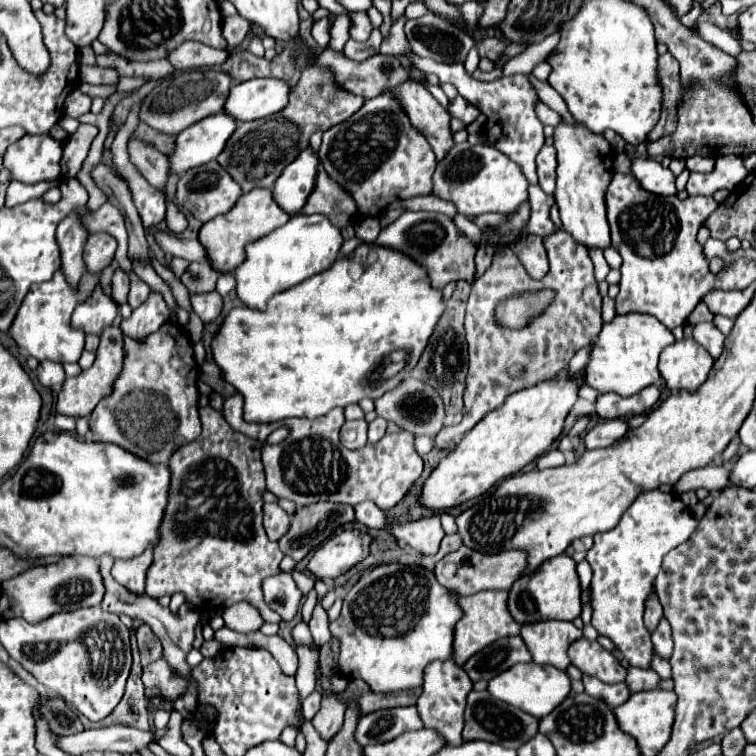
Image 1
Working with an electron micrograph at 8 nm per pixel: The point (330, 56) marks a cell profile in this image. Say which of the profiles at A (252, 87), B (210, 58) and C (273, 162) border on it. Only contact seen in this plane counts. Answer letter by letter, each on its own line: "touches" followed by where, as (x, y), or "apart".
A: apart
B: apart
C: touches (335, 84)

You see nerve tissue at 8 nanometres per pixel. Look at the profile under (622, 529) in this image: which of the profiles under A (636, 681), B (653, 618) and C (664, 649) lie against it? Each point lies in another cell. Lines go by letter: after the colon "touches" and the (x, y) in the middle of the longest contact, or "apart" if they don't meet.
A: touches (640, 667)
B: touches (643, 614)
C: touches (652, 643)

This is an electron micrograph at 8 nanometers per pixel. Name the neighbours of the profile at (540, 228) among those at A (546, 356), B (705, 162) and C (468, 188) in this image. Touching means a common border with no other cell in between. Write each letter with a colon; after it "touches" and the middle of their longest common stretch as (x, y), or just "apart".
A: touches (551, 233)
B: apart
C: touches (527, 192)

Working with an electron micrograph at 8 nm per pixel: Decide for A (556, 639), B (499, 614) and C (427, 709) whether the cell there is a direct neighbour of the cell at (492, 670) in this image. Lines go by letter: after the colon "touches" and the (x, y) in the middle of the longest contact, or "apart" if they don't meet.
A: touches (526, 646)
B: touches (486, 646)
C: touches (467, 674)

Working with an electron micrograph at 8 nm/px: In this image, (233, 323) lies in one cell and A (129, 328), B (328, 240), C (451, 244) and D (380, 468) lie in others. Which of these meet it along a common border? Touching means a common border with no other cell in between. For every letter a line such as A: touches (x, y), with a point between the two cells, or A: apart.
A: apart
B: touches (289, 288)
C: touches (411, 260)
D: touches (275, 421)

